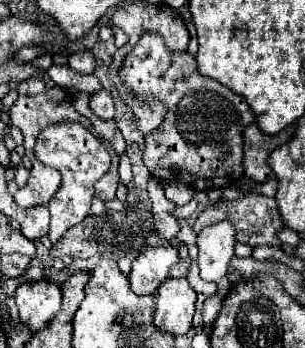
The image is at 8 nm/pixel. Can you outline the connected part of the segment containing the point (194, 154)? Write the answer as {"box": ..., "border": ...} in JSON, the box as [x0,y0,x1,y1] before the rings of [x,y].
{"box":[118,31,254,191],"border":[[[148,31],[126,55],[118,75],[140,101],[160,101],[166,105],[164,121],[146,137],[144,145],[144,165],[154,177],[176,179],[196,191],[232,187],[244,177],[242,131],[254,123],[254,111],[244,97],[200,75],[194,55],[188,51],[168,51],[164,39]]]}

